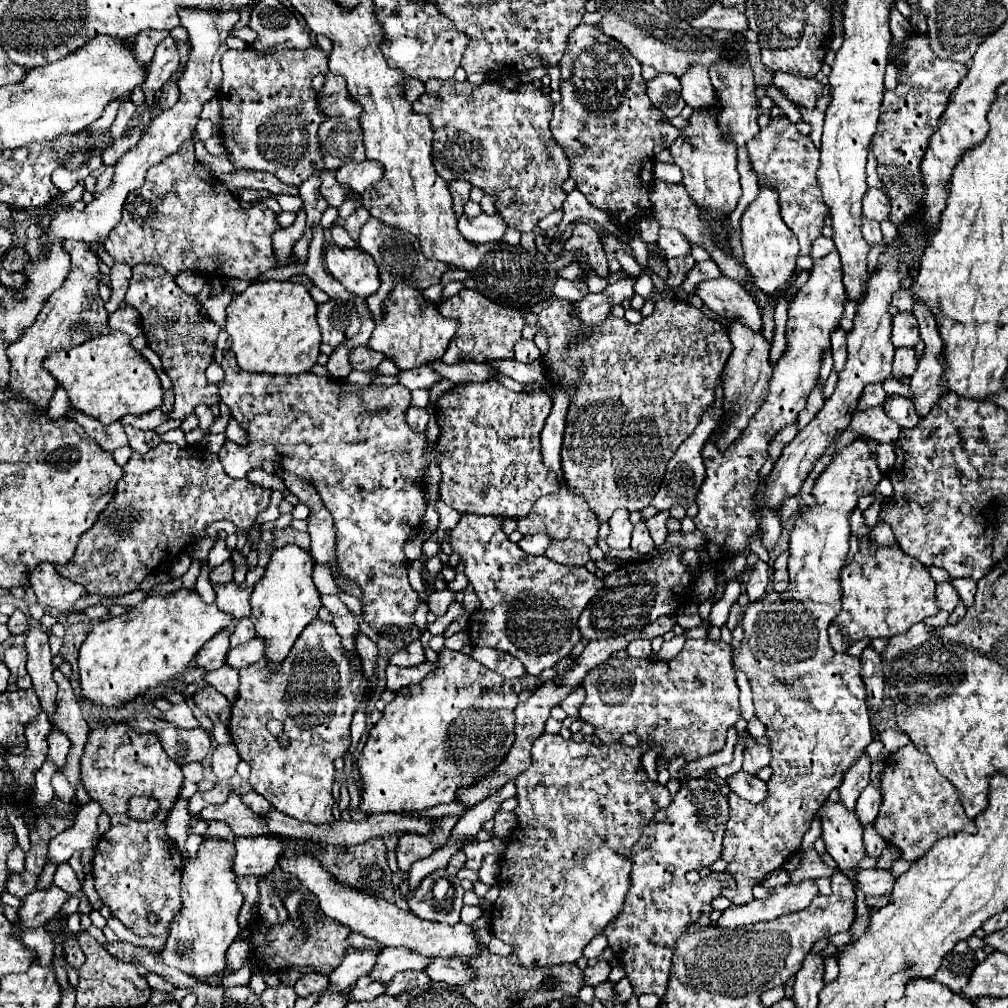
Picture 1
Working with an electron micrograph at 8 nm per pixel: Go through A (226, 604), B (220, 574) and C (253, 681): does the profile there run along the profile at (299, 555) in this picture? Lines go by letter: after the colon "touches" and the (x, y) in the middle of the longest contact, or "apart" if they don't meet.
A: touches (249, 603)
B: apart
C: touches (289, 651)

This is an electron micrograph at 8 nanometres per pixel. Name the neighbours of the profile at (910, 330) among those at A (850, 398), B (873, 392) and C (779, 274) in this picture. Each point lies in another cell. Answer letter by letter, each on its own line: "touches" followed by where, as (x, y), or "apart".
A: touches (890, 334)
B: apart
C: apart

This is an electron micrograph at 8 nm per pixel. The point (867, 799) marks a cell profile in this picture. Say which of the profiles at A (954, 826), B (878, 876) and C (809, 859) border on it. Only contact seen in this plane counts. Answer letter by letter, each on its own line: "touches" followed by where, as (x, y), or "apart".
A: touches (879, 806)
B: apart
C: apart

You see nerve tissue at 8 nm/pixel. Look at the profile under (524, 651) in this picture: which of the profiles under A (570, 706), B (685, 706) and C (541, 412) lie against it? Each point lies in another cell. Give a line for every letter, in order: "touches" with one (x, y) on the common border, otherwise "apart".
A: apart
B: apart
C: touches (482, 515)

